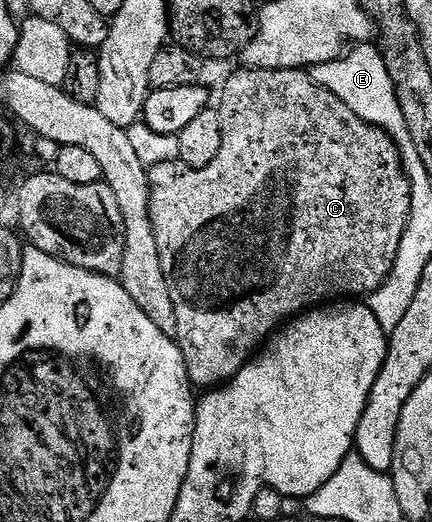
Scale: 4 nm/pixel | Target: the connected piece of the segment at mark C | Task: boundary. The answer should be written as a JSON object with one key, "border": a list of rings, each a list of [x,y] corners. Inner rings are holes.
{"border":[[[238,69],[227,79],[223,87],[223,100],[217,104],[221,117],[223,140],[221,153],[213,165],[194,171],[178,161],[165,161],[150,168],[147,184],[151,187],[151,225],[161,253],[161,269],[169,285],[169,297],[173,297],[173,309],[177,313],[177,329],[174,338],[183,351],[187,376],[196,388],[214,389],[231,379],[247,360],[283,326],[304,311],[328,301],[344,297],[369,297],[379,290],[389,277],[401,249],[401,237],[411,216],[411,182],[403,169],[398,146],[380,127],[369,125],[341,101],[329,89],[318,87],[306,70],[252,71]]]}

